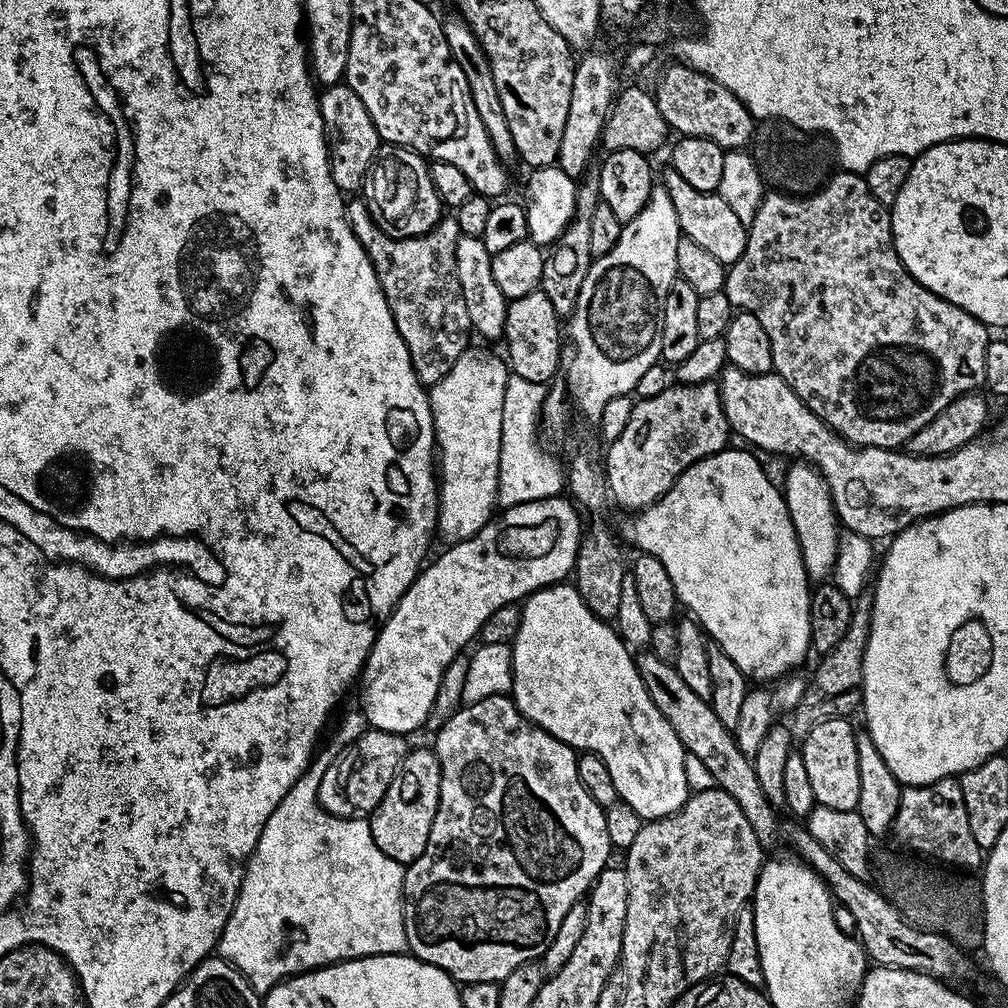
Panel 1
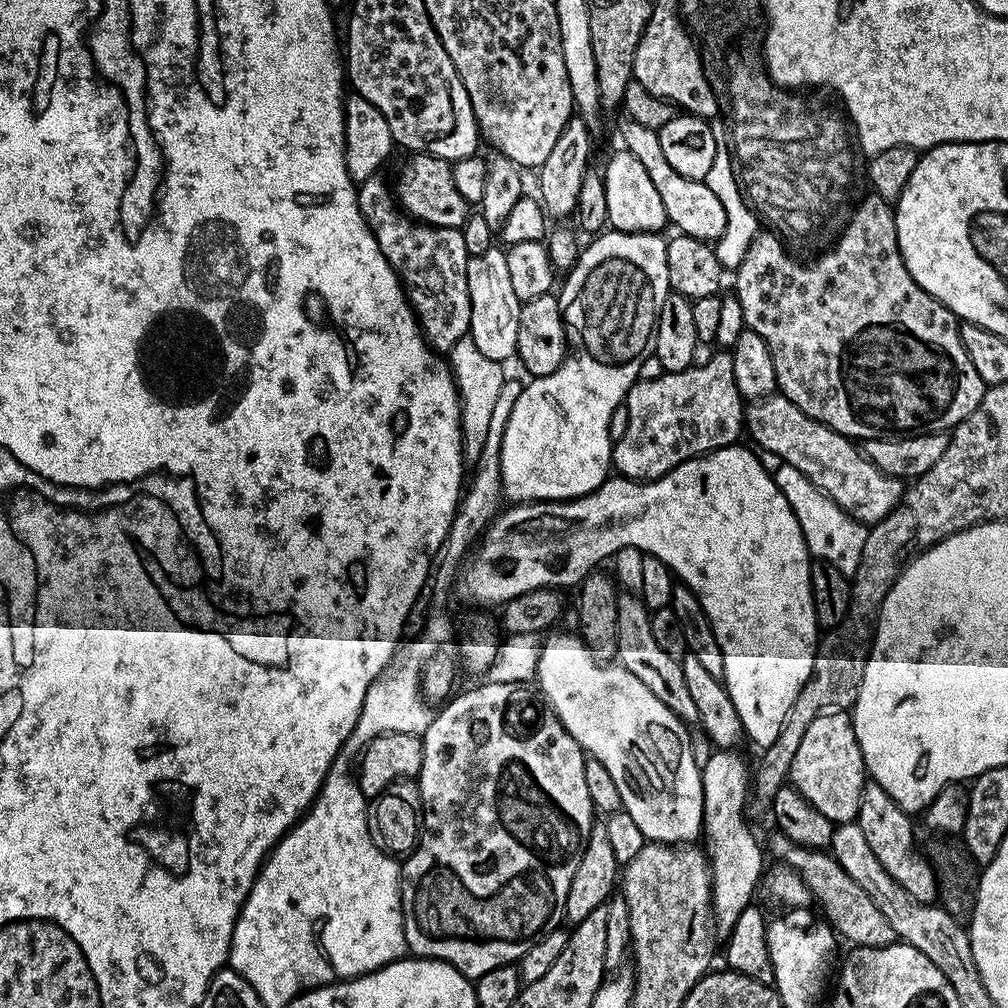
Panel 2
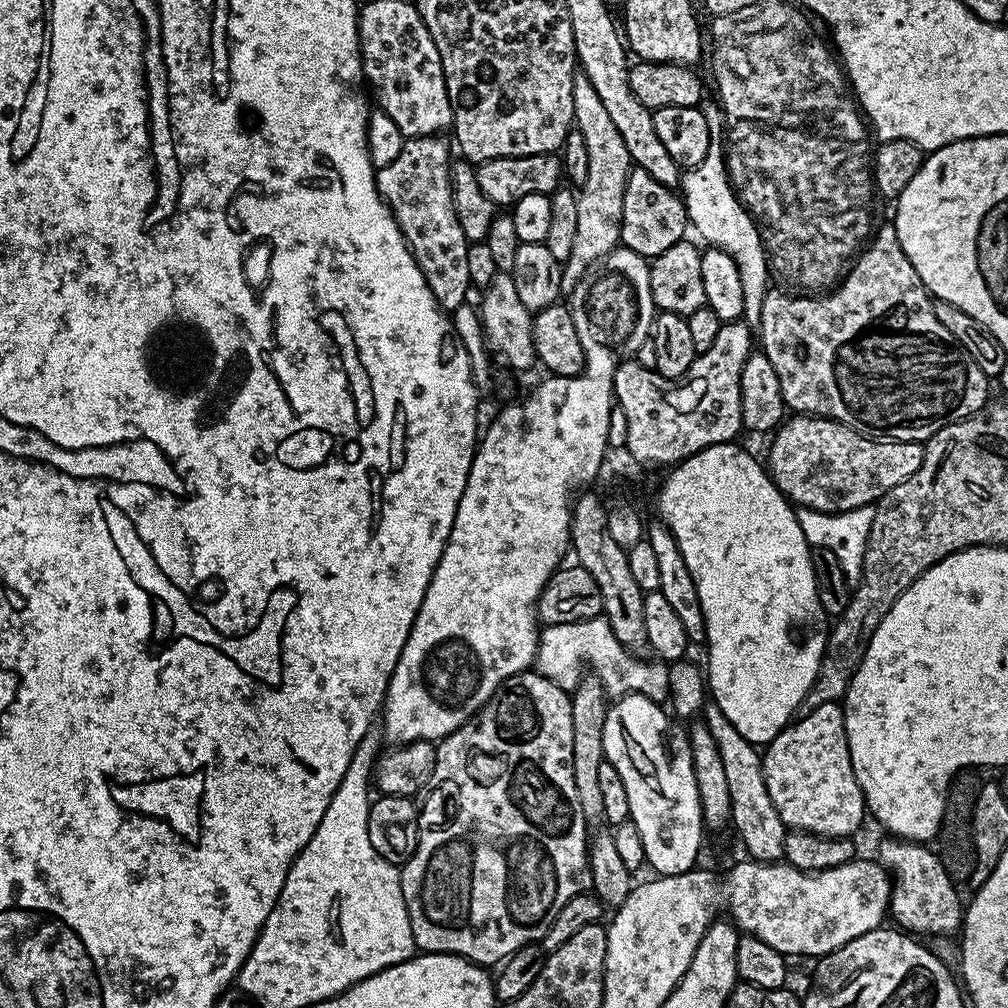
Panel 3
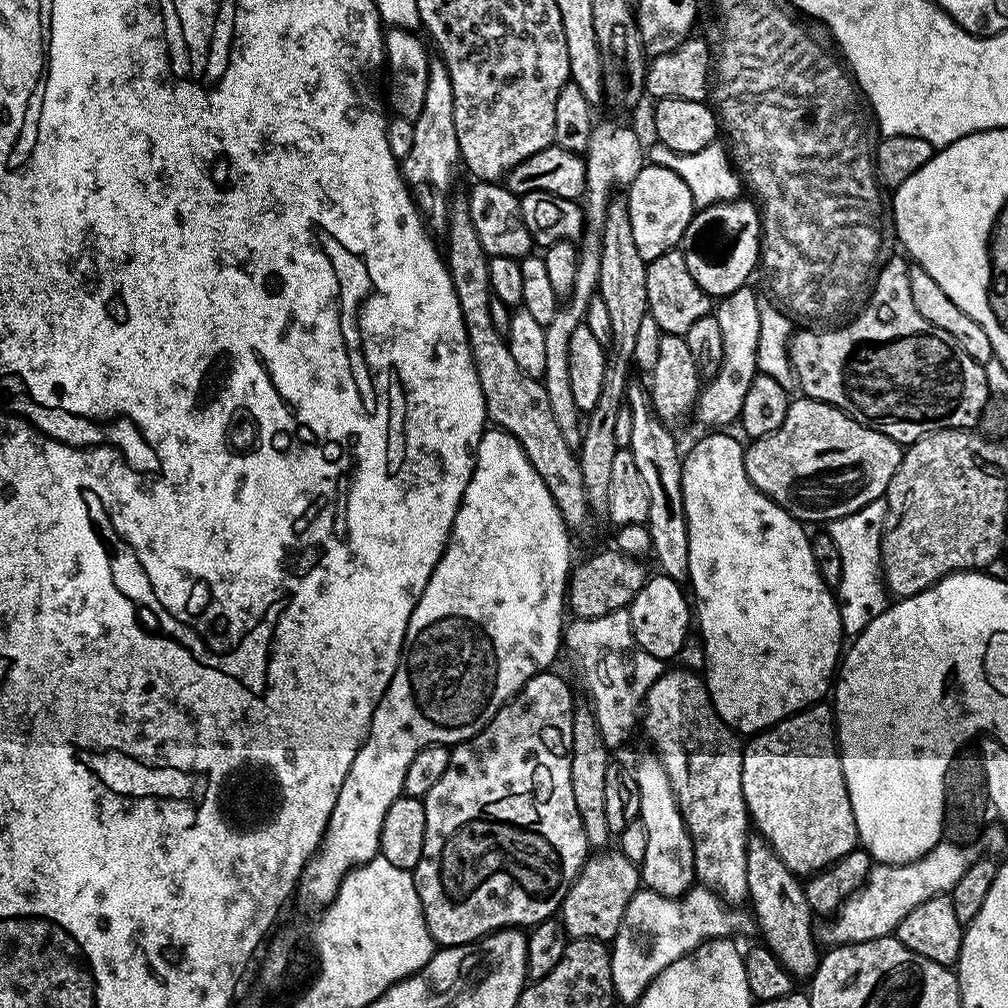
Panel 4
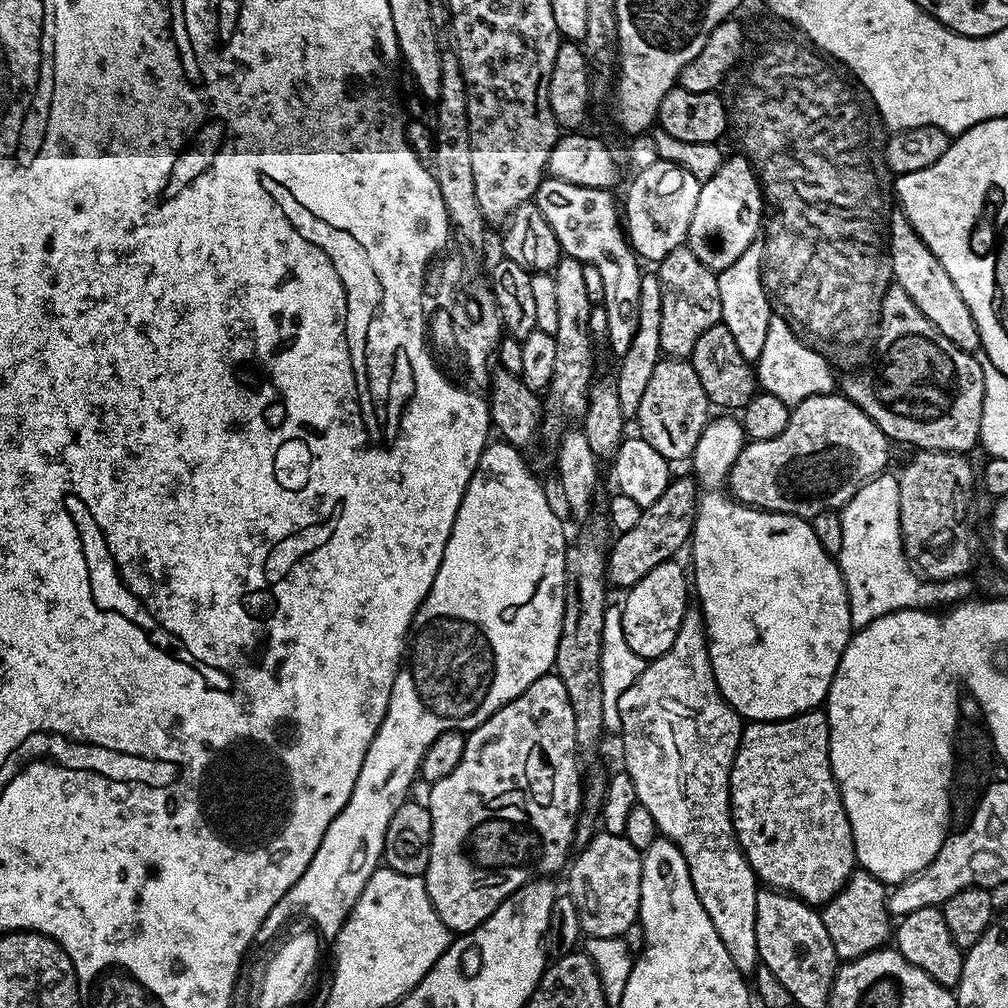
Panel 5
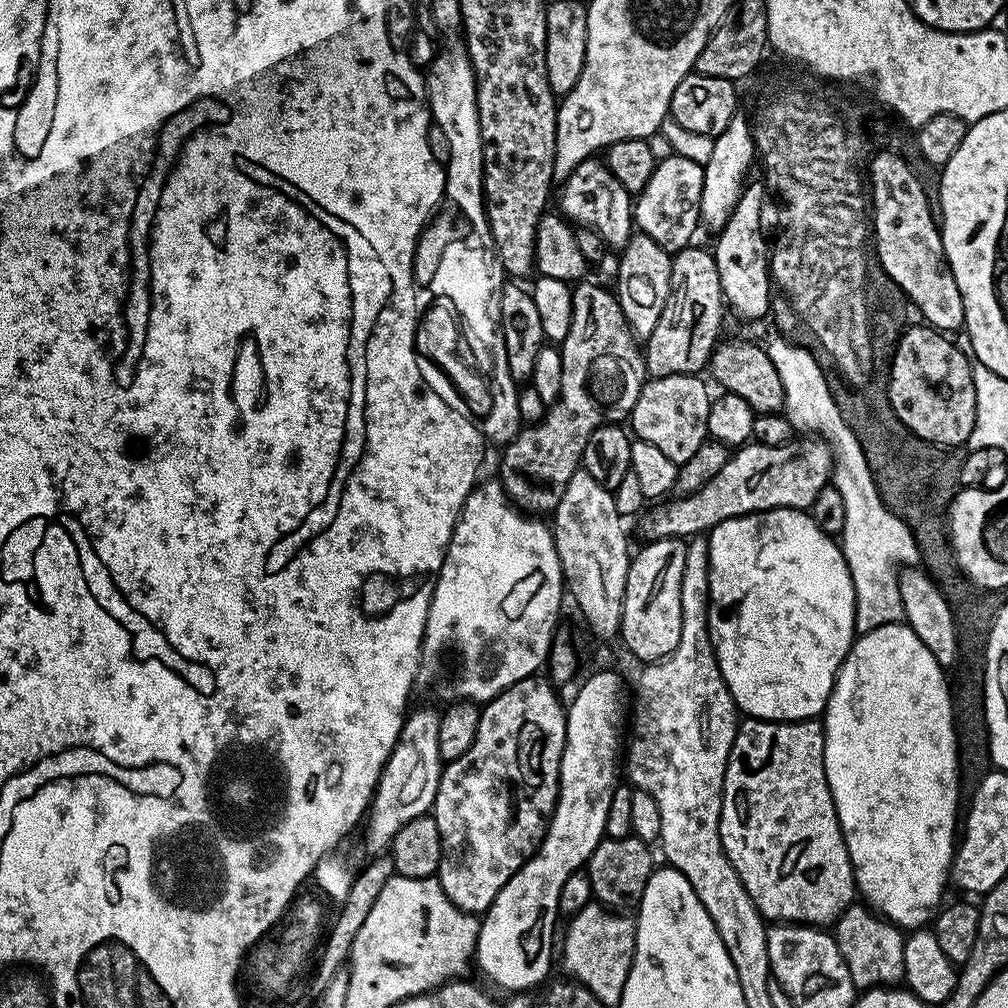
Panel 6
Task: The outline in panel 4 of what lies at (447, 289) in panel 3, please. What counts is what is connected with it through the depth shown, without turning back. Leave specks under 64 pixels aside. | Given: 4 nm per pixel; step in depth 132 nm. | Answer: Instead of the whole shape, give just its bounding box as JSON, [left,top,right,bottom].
[399,58,461,233]

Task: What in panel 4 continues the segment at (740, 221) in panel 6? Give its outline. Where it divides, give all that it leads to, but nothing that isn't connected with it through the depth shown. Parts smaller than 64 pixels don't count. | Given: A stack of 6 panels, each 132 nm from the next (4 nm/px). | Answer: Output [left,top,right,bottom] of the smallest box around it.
[694,286,760,430]

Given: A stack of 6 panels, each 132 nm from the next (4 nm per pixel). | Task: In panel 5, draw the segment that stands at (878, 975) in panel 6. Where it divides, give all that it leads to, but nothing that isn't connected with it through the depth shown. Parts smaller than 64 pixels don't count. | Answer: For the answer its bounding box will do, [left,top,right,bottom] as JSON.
[819,870,894,961]

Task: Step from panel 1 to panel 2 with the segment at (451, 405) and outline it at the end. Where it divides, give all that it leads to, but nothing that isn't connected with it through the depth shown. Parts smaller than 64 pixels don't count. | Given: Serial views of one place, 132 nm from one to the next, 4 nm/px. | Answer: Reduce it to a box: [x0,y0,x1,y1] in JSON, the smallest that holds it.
[450,335,506,462]

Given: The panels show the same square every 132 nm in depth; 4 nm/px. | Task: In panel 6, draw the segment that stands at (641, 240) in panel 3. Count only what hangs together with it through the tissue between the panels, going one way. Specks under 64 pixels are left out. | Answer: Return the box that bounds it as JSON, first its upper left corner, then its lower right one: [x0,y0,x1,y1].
[634,155,704,254]

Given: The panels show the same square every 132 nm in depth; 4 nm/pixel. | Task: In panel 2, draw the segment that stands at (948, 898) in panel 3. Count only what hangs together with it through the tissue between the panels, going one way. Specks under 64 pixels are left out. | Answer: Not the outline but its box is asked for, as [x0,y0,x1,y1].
[854,782,937,904]

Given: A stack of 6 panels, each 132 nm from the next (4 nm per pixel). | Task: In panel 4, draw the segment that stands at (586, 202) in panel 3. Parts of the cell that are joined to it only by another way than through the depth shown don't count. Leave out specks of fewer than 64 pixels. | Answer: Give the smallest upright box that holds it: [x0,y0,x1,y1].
[542,123,646,450]

